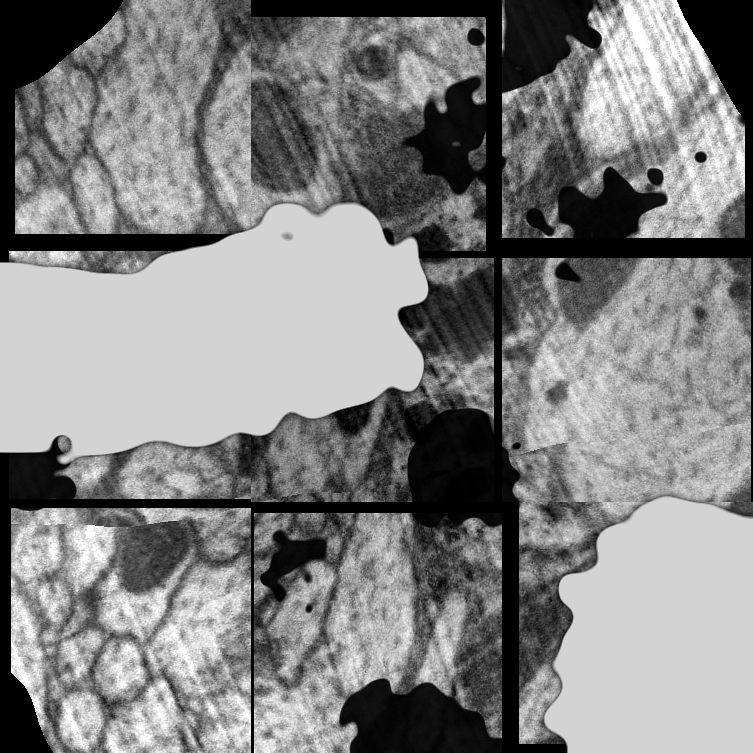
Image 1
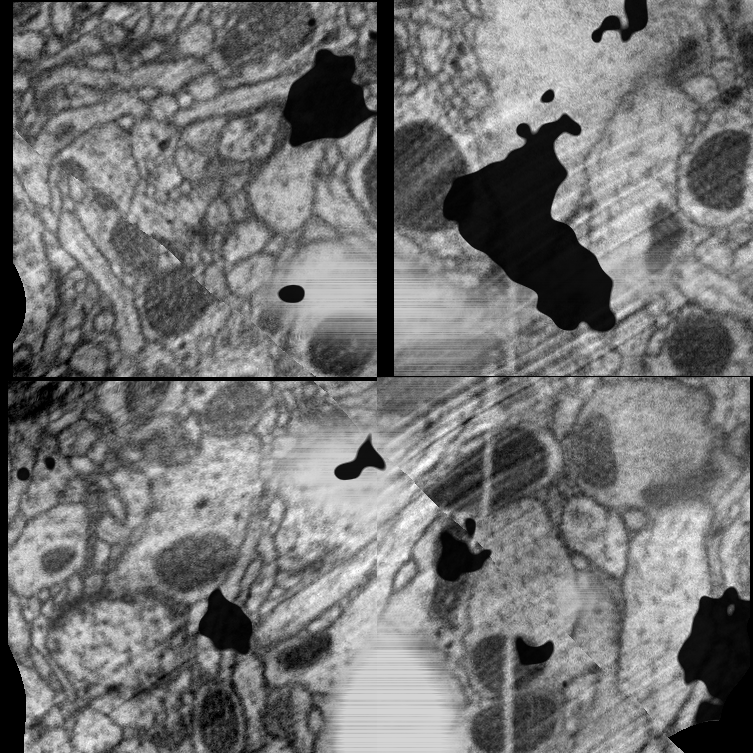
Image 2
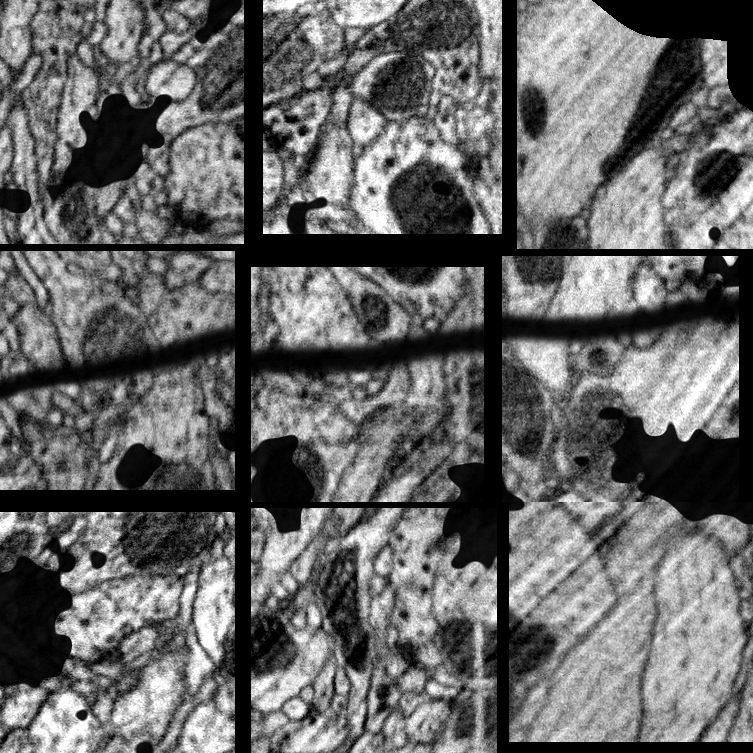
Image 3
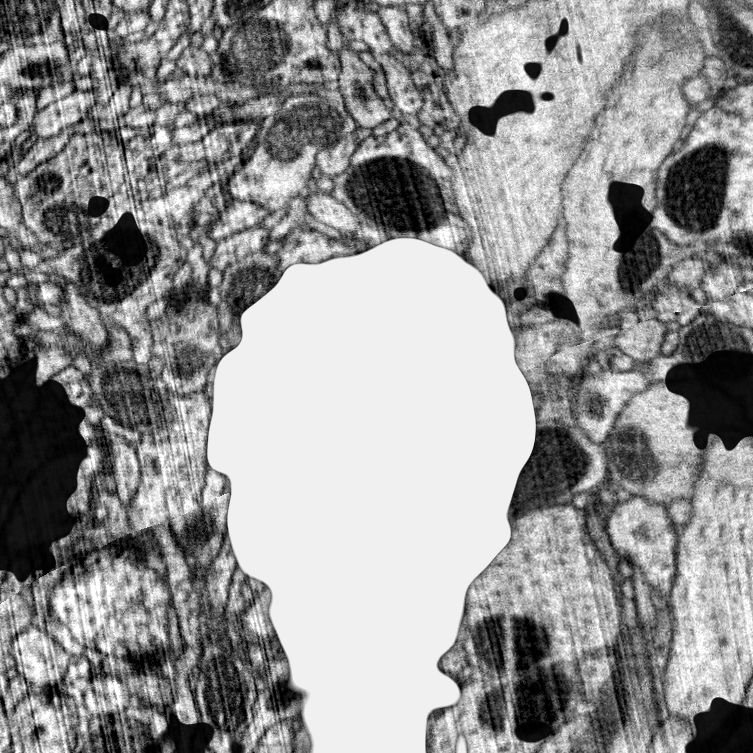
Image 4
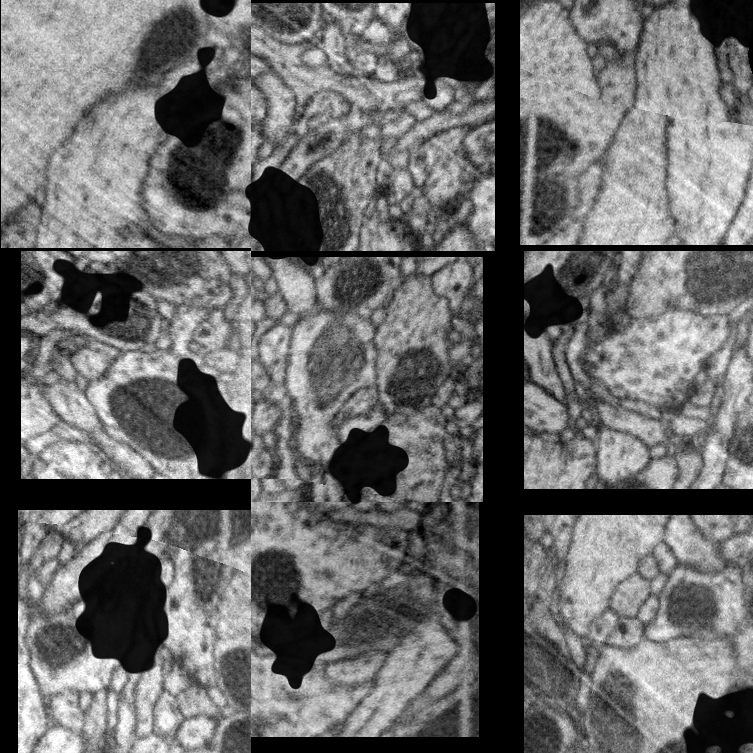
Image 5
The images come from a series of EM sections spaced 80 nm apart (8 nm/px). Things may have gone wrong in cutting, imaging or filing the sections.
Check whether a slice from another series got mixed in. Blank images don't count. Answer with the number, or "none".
1

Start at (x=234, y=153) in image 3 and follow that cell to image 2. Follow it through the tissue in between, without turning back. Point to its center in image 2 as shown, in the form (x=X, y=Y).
(x=203, y=136)

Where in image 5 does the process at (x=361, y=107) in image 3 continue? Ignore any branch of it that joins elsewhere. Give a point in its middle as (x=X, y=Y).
(x=90, y=362)

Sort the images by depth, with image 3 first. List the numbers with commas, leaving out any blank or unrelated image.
3, 5, 2, 4

